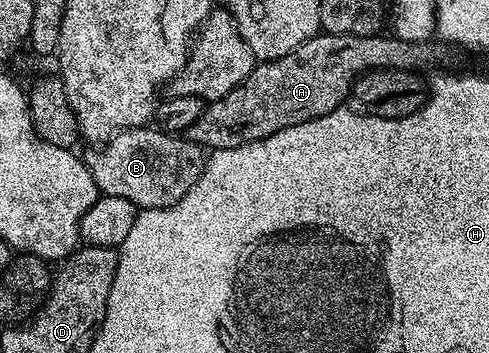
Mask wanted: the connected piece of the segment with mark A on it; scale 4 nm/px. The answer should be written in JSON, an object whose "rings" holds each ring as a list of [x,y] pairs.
{"rings":[[[319,32],[300,48],[271,62],[258,62],[247,78],[228,96],[218,98],[203,109],[200,120],[185,130],[185,137],[207,151],[236,148],[245,142],[264,140],[292,124],[316,120],[337,110],[351,97],[359,77],[371,70],[417,71],[434,58],[432,45],[405,42],[393,36],[373,34],[328,34]]]}

